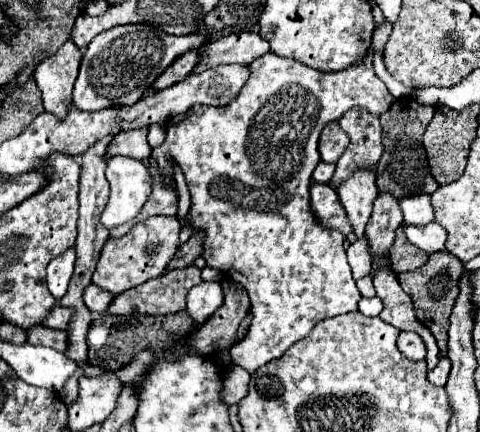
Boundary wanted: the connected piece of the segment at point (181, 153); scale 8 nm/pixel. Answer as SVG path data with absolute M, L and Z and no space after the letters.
M264 54L262 58L256 58L250 64L250 72L252 74L250 74L246 86L240 90L240 94L228 106L222 106L222 108L192 106L186 114L170 118L166 122L166 142L158 150L152 150L152 154L148 158L148 164L150 164L150 170L158 170L158 174L162 174L162 178L174 180L172 178L172 170L168 166L168 158L174 158L178 162L178 166L182 168L182 172L186 176L186 184L188 184L190 198L192 198L188 220L194 226L194 230L204 230L206 232L204 254L202 254L206 258L206 264L210 268L218 268L218 270L226 272L232 280L240 282L246 288L246 292L250 296L250 302L252 302L252 308L250 308L252 322L250 322L250 326L246 330L246 336L230 348L230 358L232 358L232 364L236 364L236 366L244 368L246 372L254 374L266 362L280 358L294 342L306 338L318 322L322 322L326 318L332 318L332 316L340 316L340 314L348 314L348 312L356 312L358 310L358 300L361 299L361 294L358 288L356 288L356 281L352 278L350 264L346 260L346 252L344 252L344 246L342 246L344 244L344 236L338 234L336 230L320 228L318 222L314 222L314 216L310 214L310 206L308 206L308 182L312 178L312 172L314 172L316 164L320 162L318 138L320 138L320 132L322 132L322 128L326 124L330 124L334 120L340 120L342 114L346 110L350 110L350 108L362 108L362 110L366 110L370 114L380 116L390 106L388 106L388 88L374 74L374 68L372 68L370 62L364 62L362 66L352 66L350 70L342 70L338 74L322 74L318 70L312 70L310 66L300 64L300 62L294 62L294 60L288 60L288 58L280 58L276 54Z

